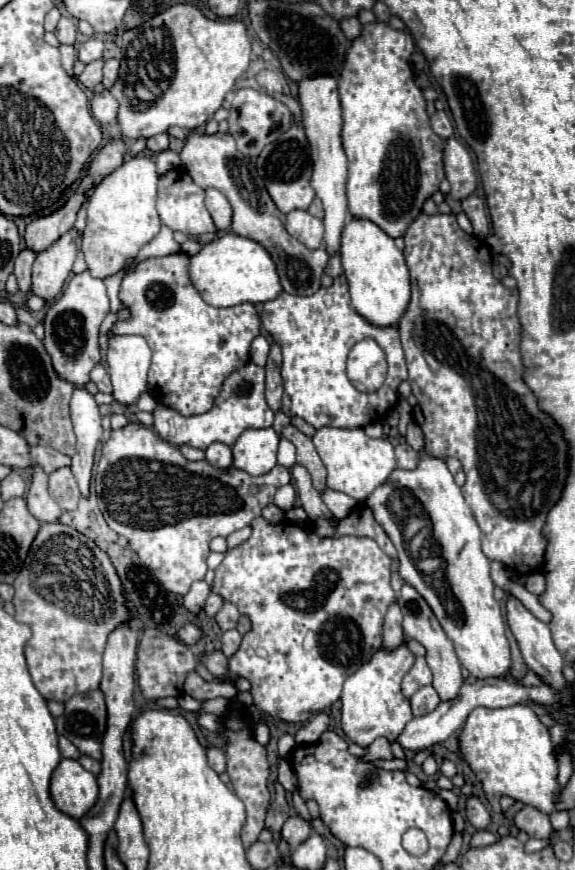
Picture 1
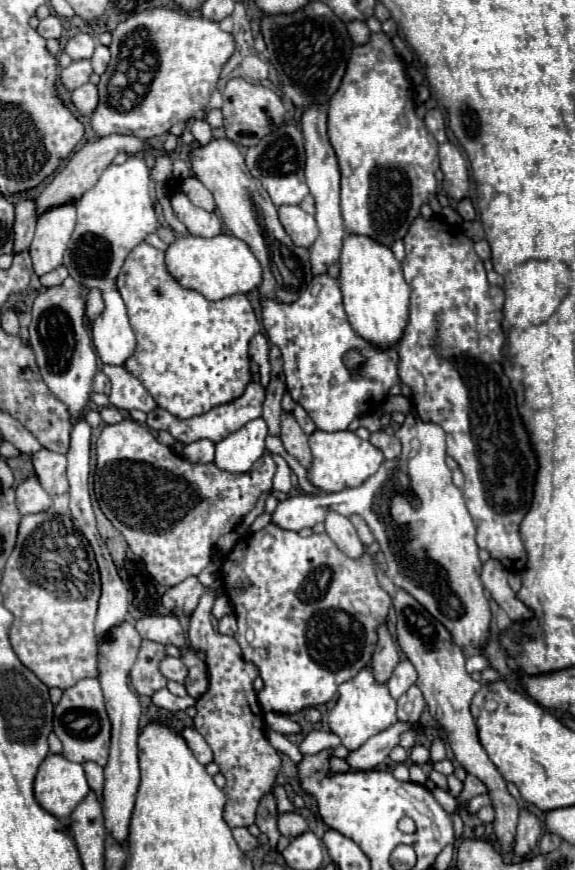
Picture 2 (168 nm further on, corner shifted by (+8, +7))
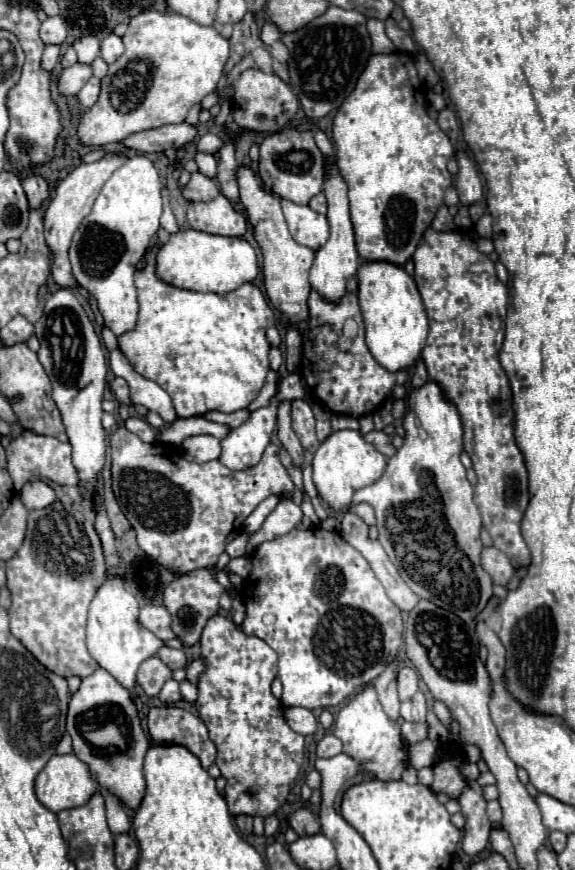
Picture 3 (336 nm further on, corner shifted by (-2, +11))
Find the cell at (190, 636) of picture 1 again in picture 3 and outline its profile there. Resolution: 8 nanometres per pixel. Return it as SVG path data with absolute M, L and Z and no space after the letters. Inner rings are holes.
M146 605L140 609L140 623L153 632L162 641L172 639L172 627L170 627L170 615L162 605Z

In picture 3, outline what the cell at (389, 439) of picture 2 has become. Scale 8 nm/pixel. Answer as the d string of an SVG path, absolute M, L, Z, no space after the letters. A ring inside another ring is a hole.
M370 431L370 433L364 435L364 439L366 439L368 443L372 443L372 445L376 447L376 451L380 451L380 453L386 455L386 457L392 457L392 455L396 453L392 441L390 441L388 435L382 433L382 431Z

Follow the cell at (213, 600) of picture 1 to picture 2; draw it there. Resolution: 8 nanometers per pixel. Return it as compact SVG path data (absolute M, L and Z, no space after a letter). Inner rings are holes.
M206 591L190 617L190 645L206 653L210 681L208 691L196 701L198 713L194 717L194 727L212 747L214 763L218 763L220 773L226 777L224 793L228 795L228 801L224 807L224 819L234 829L250 827L254 823L260 797L268 793L276 781L276 773L280 769L280 755L264 735L264 713L258 707L256 691L252 687L256 667L242 659L240 645L234 641L234 637L220 635L212 629L210 609L216 597L218 595L214 591Z

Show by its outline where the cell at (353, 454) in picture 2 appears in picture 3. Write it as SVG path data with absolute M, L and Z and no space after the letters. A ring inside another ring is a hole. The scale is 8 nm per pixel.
M344 429L344 431L334 431L324 443L320 443L312 467L314 467L314 485L318 489L320 499L332 511L342 513L352 505L352 495L360 487L372 485L376 479L380 479L386 467L386 457L378 453L370 443L366 443L360 431Z

